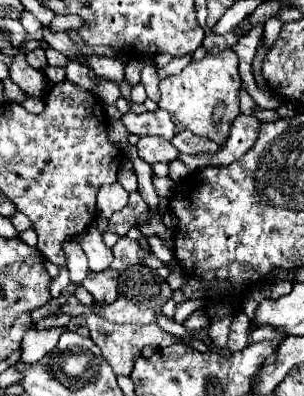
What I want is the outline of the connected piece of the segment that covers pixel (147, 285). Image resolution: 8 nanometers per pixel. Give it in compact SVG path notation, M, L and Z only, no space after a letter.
M130 266L128 270L124 270L120 274L120 282L118 282L118 298L116 302L112 302L112 306L96 306L90 304L90 306L84 306L80 304L74 296L68 296L66 304L60 306L54 316L60 316L60 314L68 314L68 316L86 316L86 314L98 314L100 318L104 316L108 322L116 322L116 324L154 324L156 322L156 312L162 310L162 304L166 300L172 298L172 290L168 288L168 284L158 278L156 270L150 270L146 266Z

